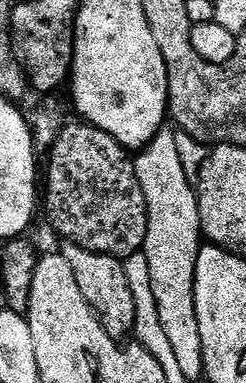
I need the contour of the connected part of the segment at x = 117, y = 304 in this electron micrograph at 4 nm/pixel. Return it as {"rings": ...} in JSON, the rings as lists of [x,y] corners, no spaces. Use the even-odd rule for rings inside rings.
{"rings":[[[62,241],[60,252],[64,259],[68,259],[68,267],[72,267],[72,275],[76,275],[76,287],[80,287],[80,295],[84,295],[100,327],[115,339],[129,338],[136,323],[136,299],[132,299],[132,291],[128,287],[125,264],[112,255],[93,253],[71,241]]]}

